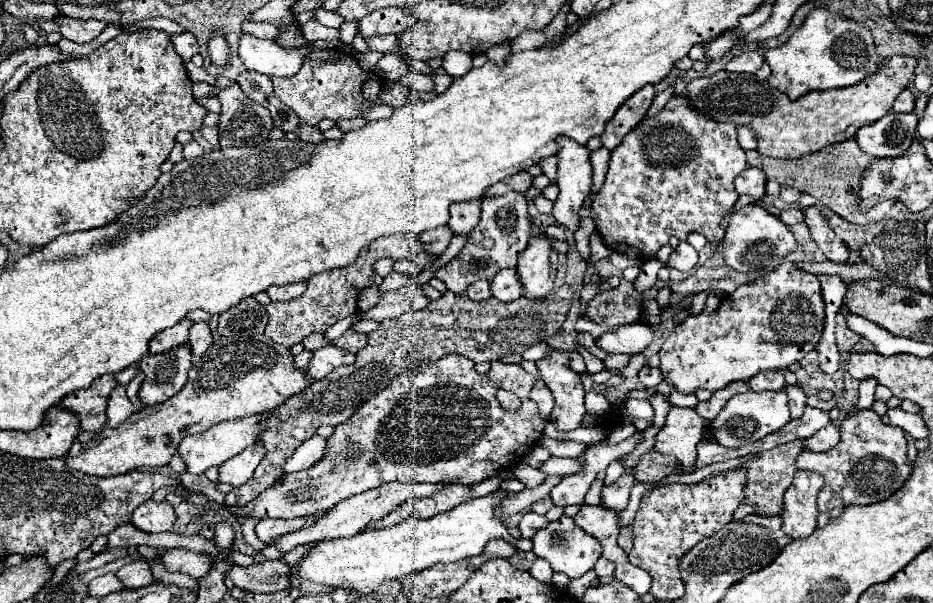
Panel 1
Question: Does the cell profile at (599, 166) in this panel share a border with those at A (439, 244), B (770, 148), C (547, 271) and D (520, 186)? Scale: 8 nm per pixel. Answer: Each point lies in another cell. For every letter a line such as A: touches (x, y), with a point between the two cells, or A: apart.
A: apart
B: apart
C: apart
D: apart

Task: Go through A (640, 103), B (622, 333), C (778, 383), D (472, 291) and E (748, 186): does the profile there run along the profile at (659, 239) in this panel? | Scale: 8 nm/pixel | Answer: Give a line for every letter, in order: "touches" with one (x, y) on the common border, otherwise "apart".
A: touches (627, 133)
B: apart
C: apart
D: apart
E: touches (734, 180)

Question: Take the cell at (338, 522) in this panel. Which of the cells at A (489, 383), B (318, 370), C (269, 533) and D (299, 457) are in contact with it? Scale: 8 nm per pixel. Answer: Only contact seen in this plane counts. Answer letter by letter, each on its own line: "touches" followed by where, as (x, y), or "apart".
A: touches (381, 485)
B: apart
C: touches (294, 530)
D: apart

